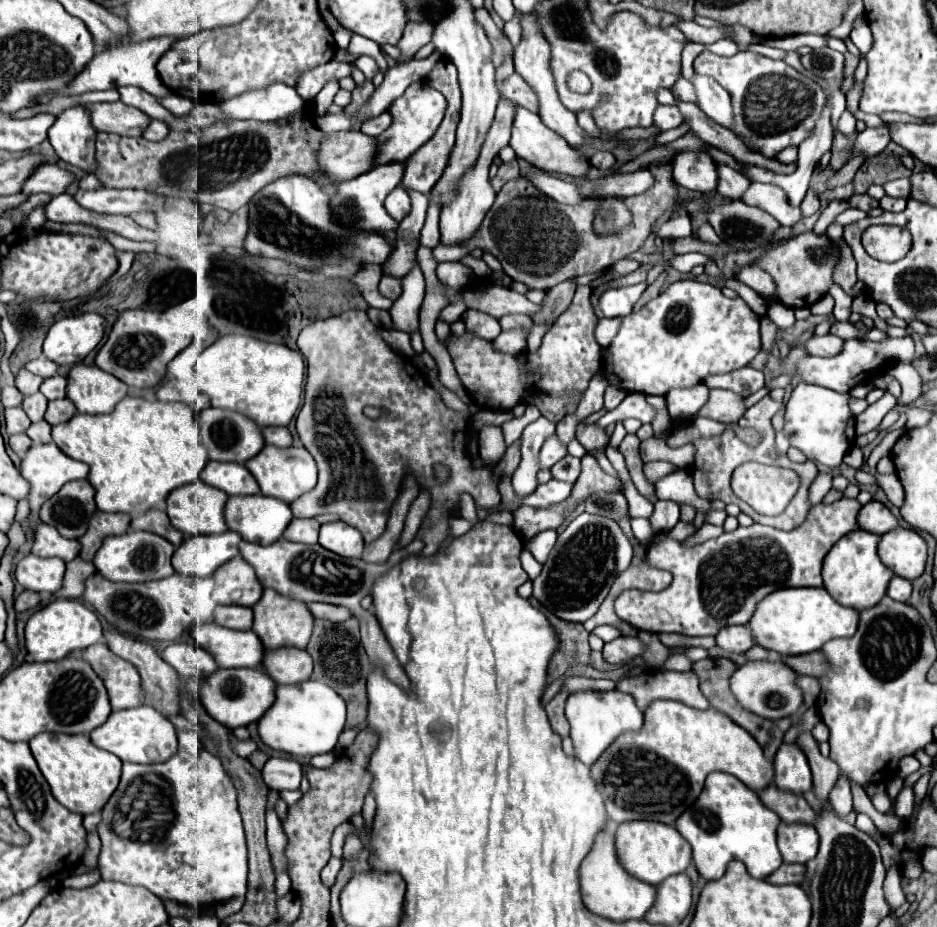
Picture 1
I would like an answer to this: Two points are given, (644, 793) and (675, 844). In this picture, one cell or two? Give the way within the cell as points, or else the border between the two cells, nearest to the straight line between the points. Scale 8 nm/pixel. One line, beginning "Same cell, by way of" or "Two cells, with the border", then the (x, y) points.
Two cells, with the border (619, 825), (621, 823), (629, 821), (649, 820), (661, 822), (662, 824), (667, 824), (670, 826), (675, 826)

